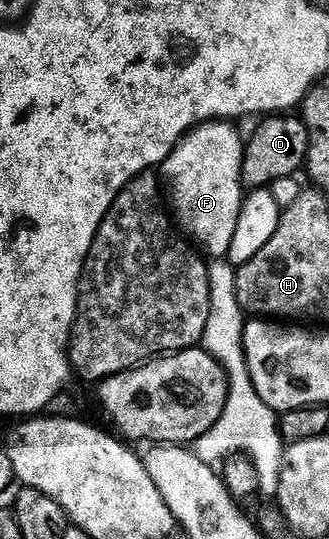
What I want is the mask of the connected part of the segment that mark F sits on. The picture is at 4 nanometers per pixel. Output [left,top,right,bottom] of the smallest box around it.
[159,122,245,258]

